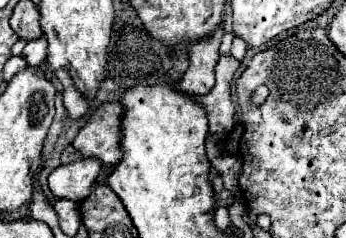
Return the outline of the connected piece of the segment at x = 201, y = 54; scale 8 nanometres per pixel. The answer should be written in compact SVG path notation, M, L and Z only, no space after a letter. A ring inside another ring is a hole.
M218 26L214 34L206 40L194 42L190 50L190 68L186 70L184 78L178 84L178 90L184 92L186 96L202 96L208 94L214 86L214 66L218 62L218 48L220 48L220 38L224 34L224 28Z

